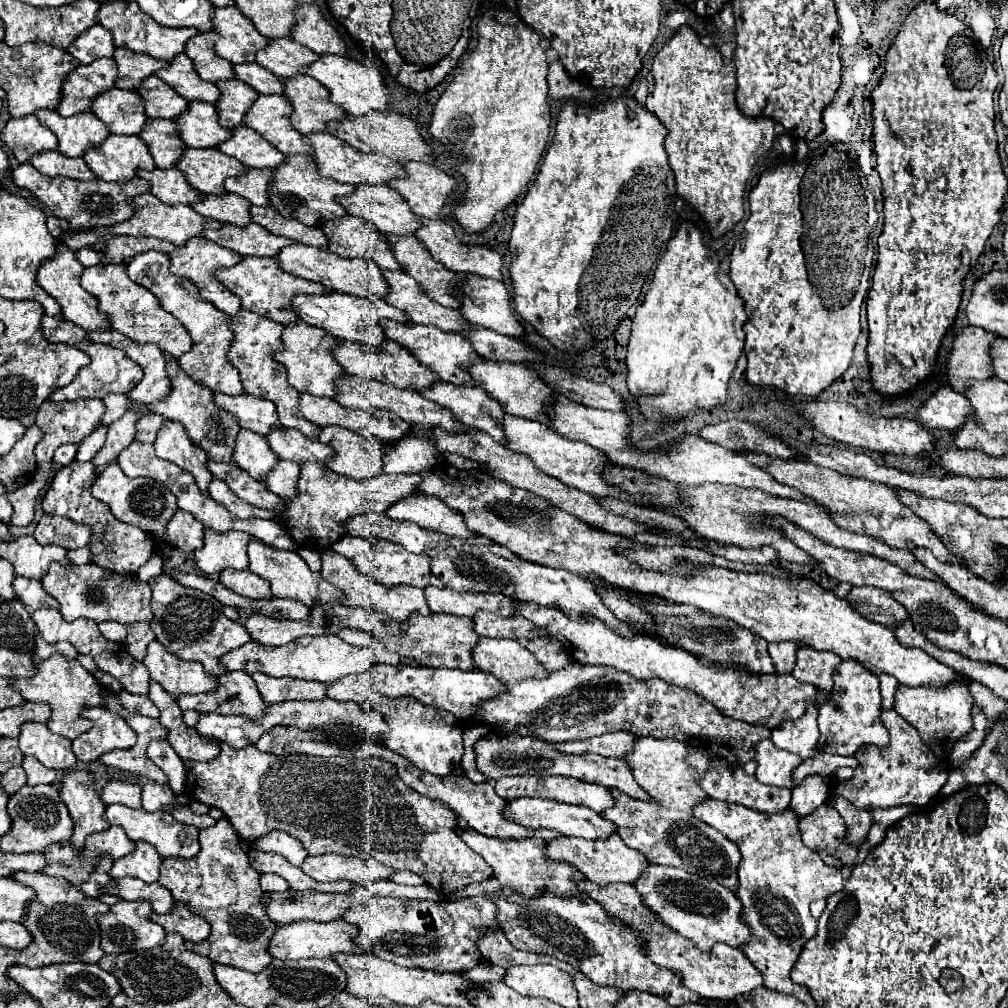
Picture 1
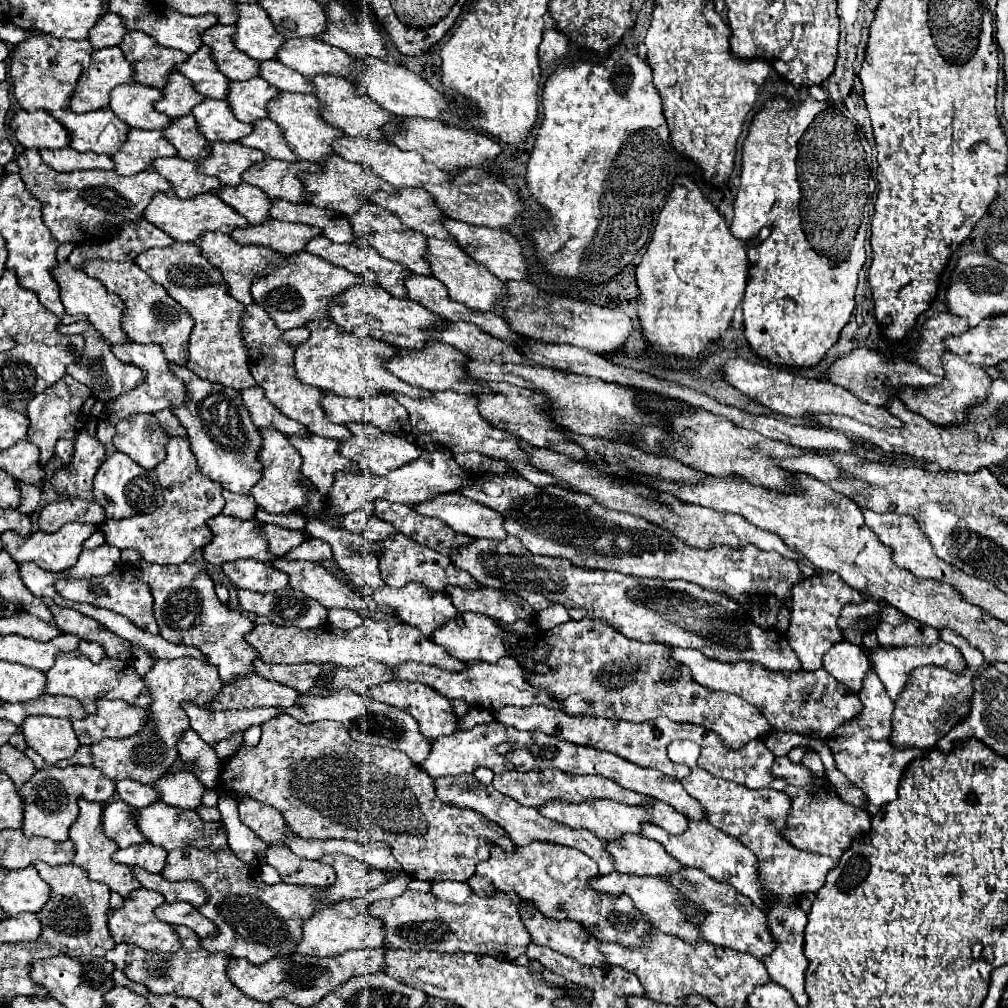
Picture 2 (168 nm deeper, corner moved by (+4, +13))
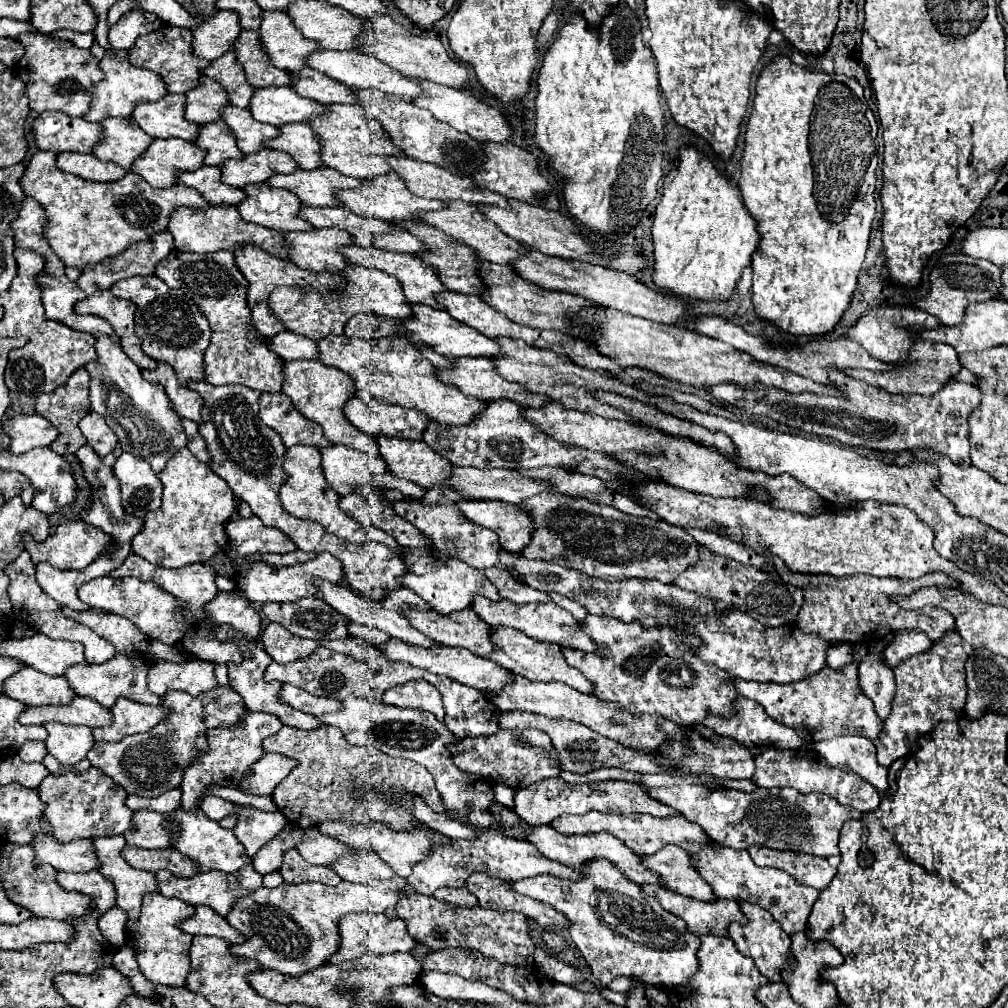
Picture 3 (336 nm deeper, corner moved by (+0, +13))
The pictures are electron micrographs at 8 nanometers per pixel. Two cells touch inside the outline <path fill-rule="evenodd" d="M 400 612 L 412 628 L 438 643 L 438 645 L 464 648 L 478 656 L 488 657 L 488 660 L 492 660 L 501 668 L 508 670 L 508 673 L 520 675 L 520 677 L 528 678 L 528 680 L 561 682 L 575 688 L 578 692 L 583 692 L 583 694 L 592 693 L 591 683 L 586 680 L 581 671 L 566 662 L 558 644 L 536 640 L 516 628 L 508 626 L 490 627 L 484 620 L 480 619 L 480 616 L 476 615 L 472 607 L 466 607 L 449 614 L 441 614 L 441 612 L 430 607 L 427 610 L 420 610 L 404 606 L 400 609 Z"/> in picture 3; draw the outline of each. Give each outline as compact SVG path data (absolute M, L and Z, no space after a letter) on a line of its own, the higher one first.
M402 607L400 612L403 618L408 620L412 628L427 636L430 640L438 643L441 646L459 647L468 650L478 656L487 657L492 652L493 645L491 641L491 634L495 631L495 627L490 627L472 607L466 607L461 610L450 612L449 614L441 614L434 608L428 607L427 610L420 610L412 607Z
M508 626L495 627L490 638L493 649L487 656L488 660L492 660L501 668L508 670L508 673L520 675L520 677L536 682L561 682L575 688L578 692L583 692L583 694L592 693L591 683L586 680L581 671L566 662L558 644L536 640L524 634L524 632Z

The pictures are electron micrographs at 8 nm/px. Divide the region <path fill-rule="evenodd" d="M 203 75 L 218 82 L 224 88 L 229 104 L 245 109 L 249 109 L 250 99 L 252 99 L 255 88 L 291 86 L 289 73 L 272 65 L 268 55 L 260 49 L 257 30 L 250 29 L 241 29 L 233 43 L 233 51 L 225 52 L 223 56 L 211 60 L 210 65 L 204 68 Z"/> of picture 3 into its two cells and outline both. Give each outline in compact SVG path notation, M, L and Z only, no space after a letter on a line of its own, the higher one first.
M241 29L233 43L233 51L248 84L254 88L291 86L289 73L272 65L268 55L260 49L257 30Z
M234 51L225 52L223 56L211 60L204 68L204 76L218 82L228 95L228 103L236 107L249 109L254 86L248 84Z

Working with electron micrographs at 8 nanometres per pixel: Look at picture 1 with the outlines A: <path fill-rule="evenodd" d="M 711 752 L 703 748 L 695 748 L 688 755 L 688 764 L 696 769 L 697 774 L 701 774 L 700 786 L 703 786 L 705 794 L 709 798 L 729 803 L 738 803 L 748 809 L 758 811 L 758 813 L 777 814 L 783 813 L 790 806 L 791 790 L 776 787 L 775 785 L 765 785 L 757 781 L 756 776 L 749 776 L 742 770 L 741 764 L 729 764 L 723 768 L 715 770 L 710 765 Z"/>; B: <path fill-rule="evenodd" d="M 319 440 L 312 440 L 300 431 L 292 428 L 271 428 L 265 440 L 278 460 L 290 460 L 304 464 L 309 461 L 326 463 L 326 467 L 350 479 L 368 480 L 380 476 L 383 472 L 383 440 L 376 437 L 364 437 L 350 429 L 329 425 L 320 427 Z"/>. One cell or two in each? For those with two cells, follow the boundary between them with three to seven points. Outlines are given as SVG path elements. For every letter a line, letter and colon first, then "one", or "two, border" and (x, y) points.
A: one
B: two, border (318, 440), (327, 444), (332, 450), (332, 453), (325, 460), (326, 462)

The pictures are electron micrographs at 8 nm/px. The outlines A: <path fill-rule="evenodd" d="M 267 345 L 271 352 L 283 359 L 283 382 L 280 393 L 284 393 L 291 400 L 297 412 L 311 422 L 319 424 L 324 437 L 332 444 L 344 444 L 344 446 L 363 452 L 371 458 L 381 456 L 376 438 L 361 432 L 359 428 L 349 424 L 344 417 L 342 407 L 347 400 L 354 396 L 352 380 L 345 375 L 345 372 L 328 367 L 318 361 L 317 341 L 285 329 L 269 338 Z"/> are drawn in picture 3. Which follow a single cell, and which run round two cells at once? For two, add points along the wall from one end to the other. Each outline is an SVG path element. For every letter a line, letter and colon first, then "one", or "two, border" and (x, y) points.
A: two, border (316, 359), (301, 358), (285, 359), (283, 361)

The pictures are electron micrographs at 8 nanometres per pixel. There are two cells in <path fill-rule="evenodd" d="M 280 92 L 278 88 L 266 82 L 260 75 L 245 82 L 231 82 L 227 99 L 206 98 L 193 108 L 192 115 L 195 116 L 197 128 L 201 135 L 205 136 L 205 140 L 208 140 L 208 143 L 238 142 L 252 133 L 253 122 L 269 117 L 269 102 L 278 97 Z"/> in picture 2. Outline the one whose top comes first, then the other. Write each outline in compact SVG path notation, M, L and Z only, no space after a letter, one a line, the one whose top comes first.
M259 75L245 82L231 82L227 102L237 120L253 123L269 117L269 102L278 97L280 92Z
M206 98L193 108L192 115L208 143L238 142L253 131L253 123L237 120L227 99Z

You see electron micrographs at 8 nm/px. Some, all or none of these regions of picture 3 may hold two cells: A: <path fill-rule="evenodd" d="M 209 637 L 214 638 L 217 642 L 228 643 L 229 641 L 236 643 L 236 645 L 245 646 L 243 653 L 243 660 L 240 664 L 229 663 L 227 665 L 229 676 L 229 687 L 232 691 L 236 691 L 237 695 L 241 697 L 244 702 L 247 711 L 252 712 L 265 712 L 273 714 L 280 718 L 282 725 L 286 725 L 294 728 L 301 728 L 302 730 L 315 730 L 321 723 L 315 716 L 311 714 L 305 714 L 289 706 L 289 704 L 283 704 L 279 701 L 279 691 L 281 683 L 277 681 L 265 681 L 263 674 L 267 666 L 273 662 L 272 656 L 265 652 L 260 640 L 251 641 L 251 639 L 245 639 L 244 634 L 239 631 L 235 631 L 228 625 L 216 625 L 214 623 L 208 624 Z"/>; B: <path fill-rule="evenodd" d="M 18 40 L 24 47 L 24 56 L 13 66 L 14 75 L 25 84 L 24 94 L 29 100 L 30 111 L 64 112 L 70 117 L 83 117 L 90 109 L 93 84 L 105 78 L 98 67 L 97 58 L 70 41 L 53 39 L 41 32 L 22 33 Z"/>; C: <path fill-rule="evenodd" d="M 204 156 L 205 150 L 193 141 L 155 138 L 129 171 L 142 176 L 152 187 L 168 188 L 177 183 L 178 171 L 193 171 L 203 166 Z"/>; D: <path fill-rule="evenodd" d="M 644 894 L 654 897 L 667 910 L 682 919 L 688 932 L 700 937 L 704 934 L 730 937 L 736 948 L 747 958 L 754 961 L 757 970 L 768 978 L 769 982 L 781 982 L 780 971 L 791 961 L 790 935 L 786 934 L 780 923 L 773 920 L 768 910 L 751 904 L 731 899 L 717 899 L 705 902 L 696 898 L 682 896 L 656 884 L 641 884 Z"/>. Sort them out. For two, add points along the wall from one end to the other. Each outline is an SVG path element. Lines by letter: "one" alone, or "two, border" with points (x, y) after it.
A: one
B: one
C: one
D: two, border (737, 901), (744, 922), (742, 924), (732, 921), (726, 928), (726, 935)

